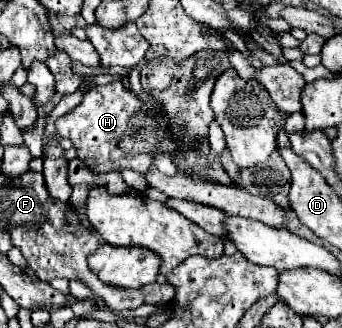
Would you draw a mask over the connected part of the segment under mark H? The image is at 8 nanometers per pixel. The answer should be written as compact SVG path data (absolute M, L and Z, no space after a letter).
M113 82L105 86L91 86L85 98L79 106L75 106L71 112L57 118L55 128L61 138L69 138L73 146L77 148L77 158L83 160L91 172L111 172L119 168L131 168L135 172L147 172L153 164L153 158L149 154L127 154L119 146L119 142L125 136L133 136L141 130L141 126L131 124L131 118L141 112L143 102L131 94L123 82Z

